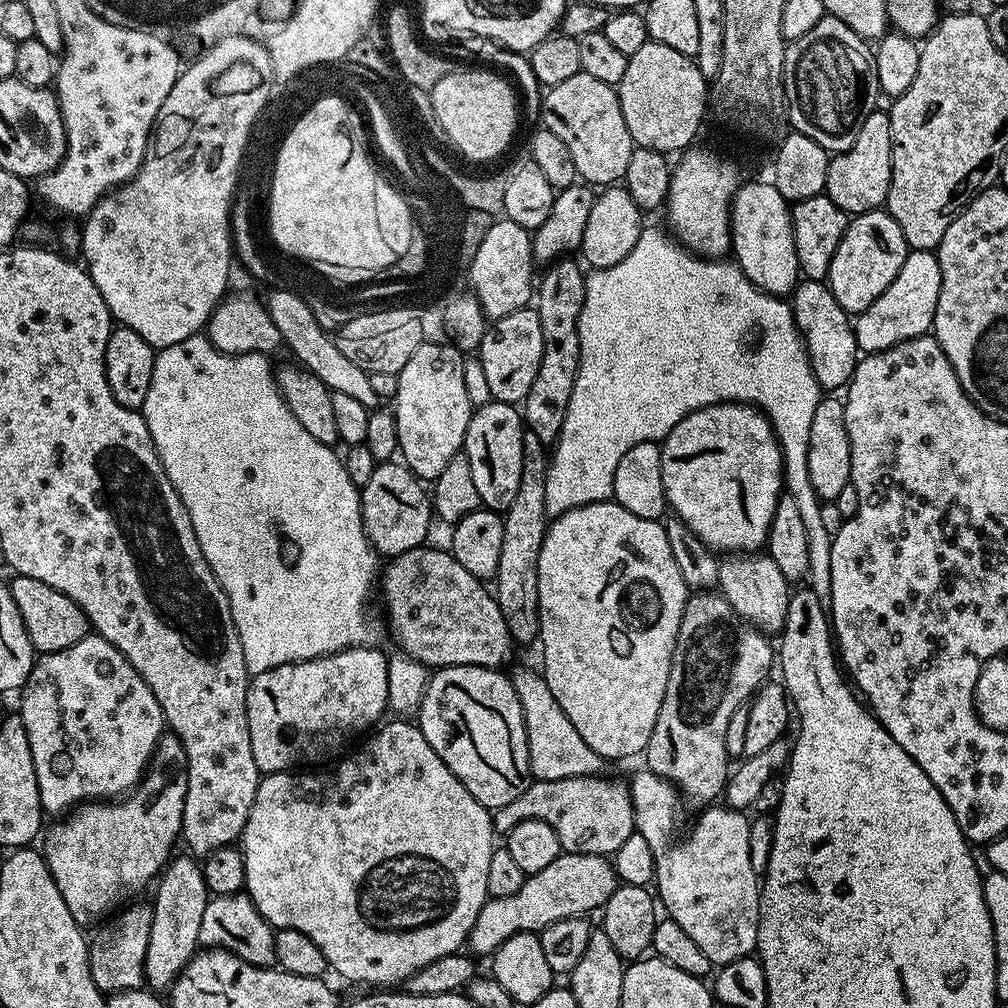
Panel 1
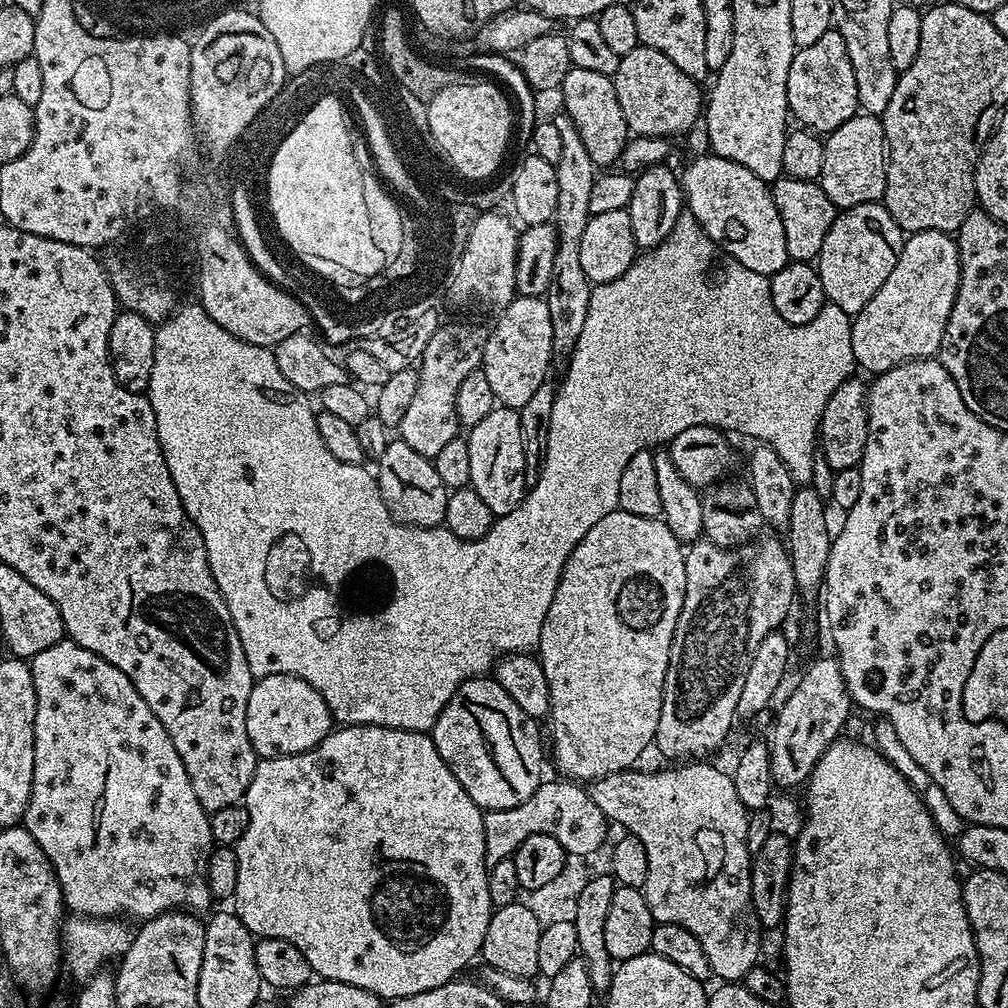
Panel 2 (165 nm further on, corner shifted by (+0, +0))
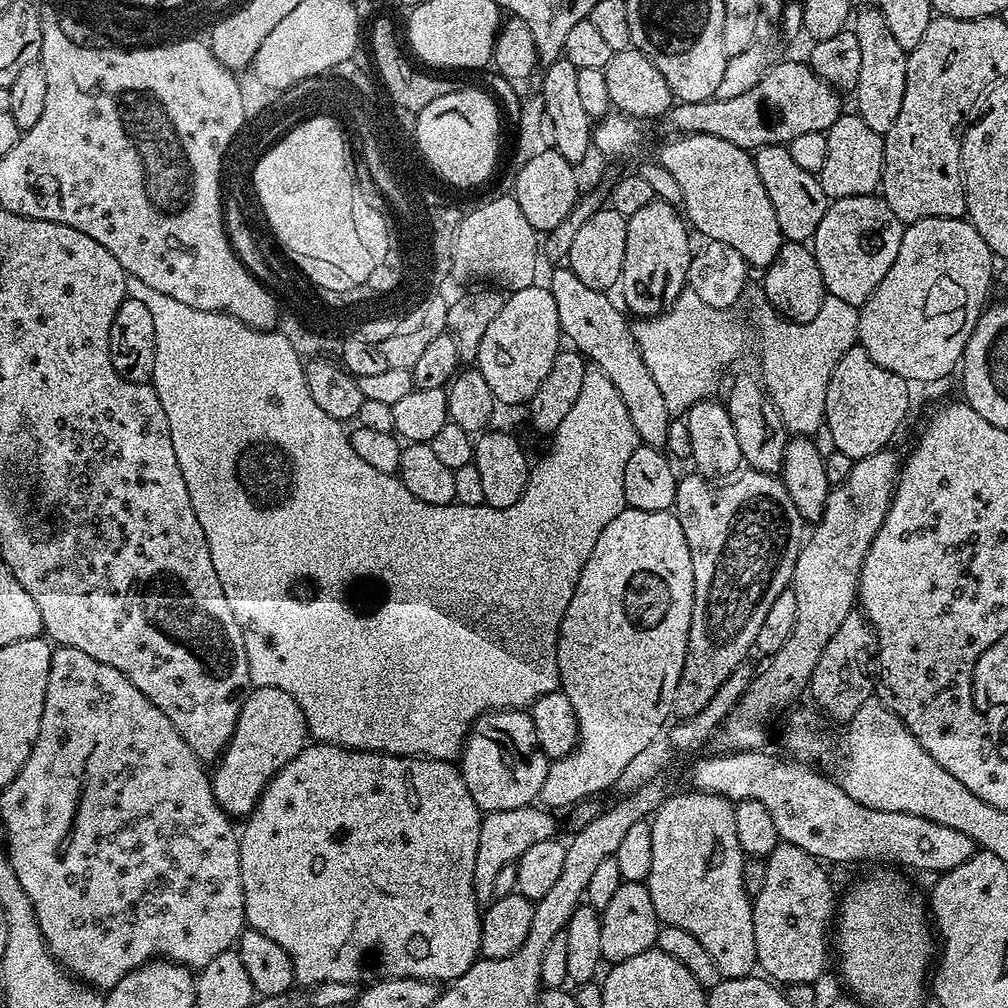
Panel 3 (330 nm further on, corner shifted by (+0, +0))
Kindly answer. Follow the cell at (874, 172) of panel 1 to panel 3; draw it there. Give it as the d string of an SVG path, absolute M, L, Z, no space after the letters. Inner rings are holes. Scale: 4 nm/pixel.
M842 114L828 128L826 133L826 163L822 166L822 170L818 174L818 179L824 193L832 200L841 200L842 198L850 198L851 196L870 196L880 188L880 179L882 178L882 170L884 169L884 138L883 135L874 130L870 130L870 126L866 126L866 122L862 122L862 118L855 114Z

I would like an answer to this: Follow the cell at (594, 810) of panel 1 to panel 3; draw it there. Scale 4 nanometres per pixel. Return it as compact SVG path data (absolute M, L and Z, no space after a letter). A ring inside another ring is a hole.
M543 806L515 808L505 812L487 813L480 821L478 834L478 858L474 858L474 894L481 906L487 906L494 899L494 877L498 870L507 864L515 864L520 856L534 842L553 839L556 833L556 820L551 811Z

